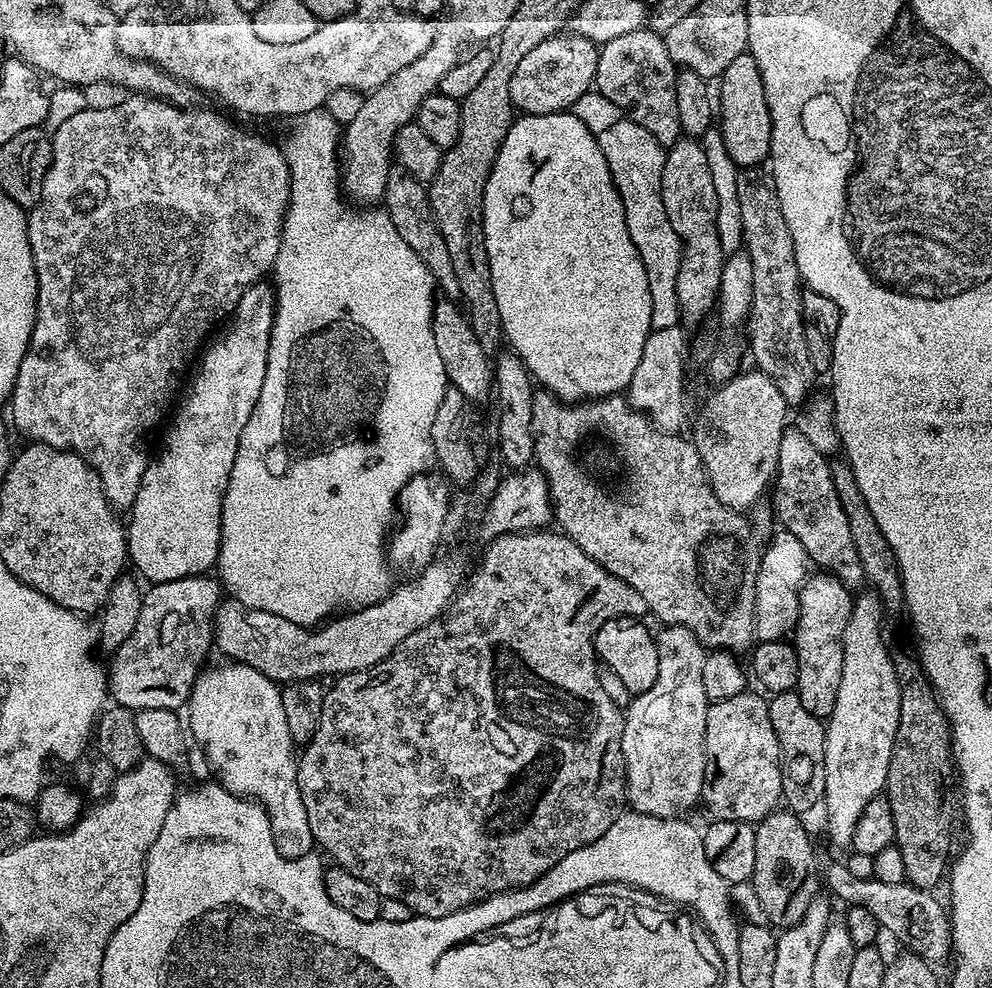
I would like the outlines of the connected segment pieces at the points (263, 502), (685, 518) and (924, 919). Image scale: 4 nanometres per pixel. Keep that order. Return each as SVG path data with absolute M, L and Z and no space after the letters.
M317 110L307 112L293 124L296 125L293 126L292 133L282 143L292 189L288 192L288 210L284 214L284 228L280 231L278 258L271 271L271 275L276 276L276 313L270 334L266 378L262 382L258 402L238 438L238 450L224 491L220 515L220 553L214 568L223 591L231 599L254 610L278 614L278 618L286 618L295 624L316 626L327 621L337 610L355 610L364 608L367 604L376 604L392 591L393 569L386 563L386 537L394 520L394 509L397 507L400 491L412 477L421 475L427 469L424 467L428 460L430 464L433 459L432 427L438 414L438 404L442 402L442 394L449 383L442 358L438 358L438 346L434 346L434 281L430 270L424 265L422 258L418 258L418 254L414 254L414 250L410 250L410 246L402 242L402 237L398 230L394 230L394 222L390 222L387 212L361 210L359 207L347 208L344 205L342 168L338 163L338 141L342 132L335 118L327 110Z
M536 390L534 406L540 410L540 424L544 422L542 414L548 416L546 420L552 424L550 430L554 432L550 438L574 440L568 452L572 472L556 472L556 480L560 480L564 490L572 490L572 500L582 502L582 510L594 510L594 516L608 528L602 536L602 544L596 544L602 548L596 550L594 562L622 578L622 582L634 586L634 590L646 598L648 612L656 615L661 625L681 624L708 650L747 653L754 644L756 589L750 564L748 568L740 549L748 532L748 520L737 509L718 502L718 494L714 494L702 458L691 439L684 437L683 440L683 435L657 428L641 409L629 404L620 394L587 402L565 402L547 390Z
M843 861L834 862L827 868L826 884L834 898L836 896L850 906L866 908L881 926L894 930L901 929L903 911L911 938L909 949L924 960L935 962L934 960L944 960L951 955L951 919L945 905L943 908L939 900L932 896L934 894L931 891L916 888L907 882L903 884L882 882L876 877L854 878L849 874L847 863Z

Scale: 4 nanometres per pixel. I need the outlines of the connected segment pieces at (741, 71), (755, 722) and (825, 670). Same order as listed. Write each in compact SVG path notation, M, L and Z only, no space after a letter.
M744 51L734 58L734 62L730 62L730 66L726 66L719 76L719 84L718 128L720 124L724 148L728 151L727 159L737 169L755 169L769 159L772 150L772 119L766 102L766 90L762 86L762 74L751 52Z
M745 690L734 694L734 698L717 700L708 705L704 739L706 783L702 804L713 812L716 820L737 820L743 824L755 825L770 813L777 811L781 803L780 747L774 734L774 726L770 726L768 700L763 695L760 696L755 696L752 690Z
M823 570L809 575L800 587L800 605L798 606L798 622L794 629L794 647L798 654L798 682L794 691L802 698L802 706L810 710L810 714L826 718L834 710L838 702L838 682L842 682L842 650L844 649L844 631L846 622L852 613L853 593L837 576Z

